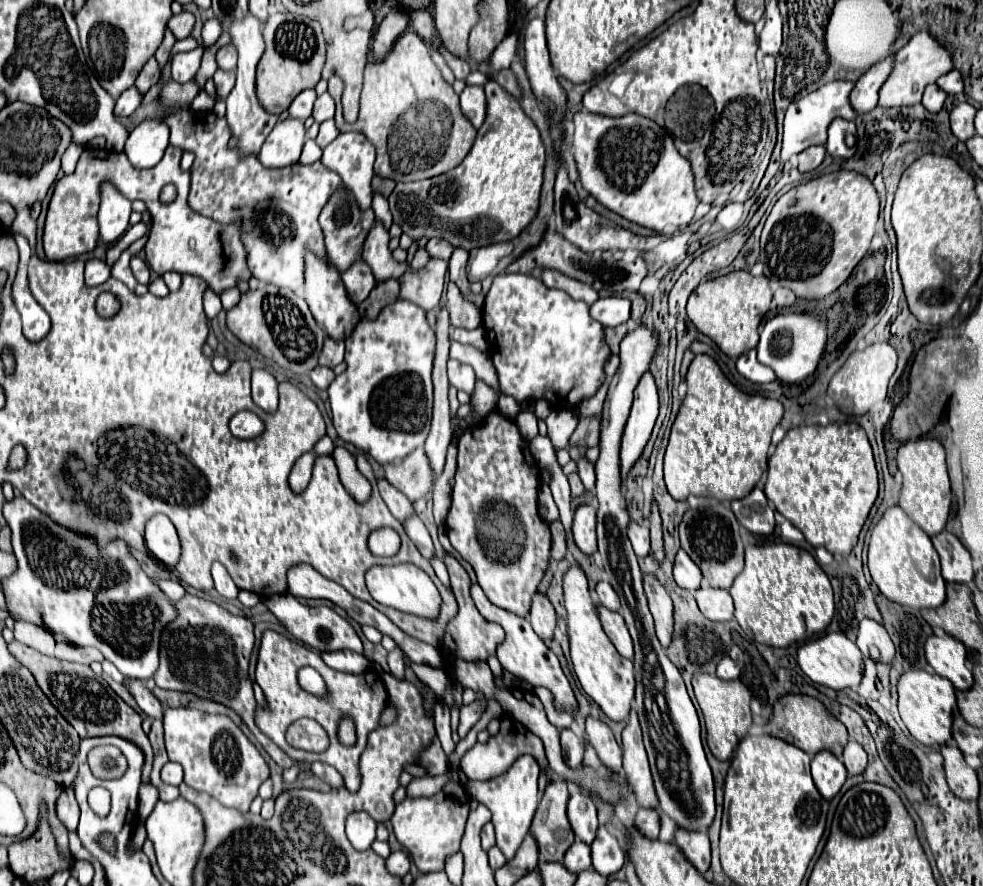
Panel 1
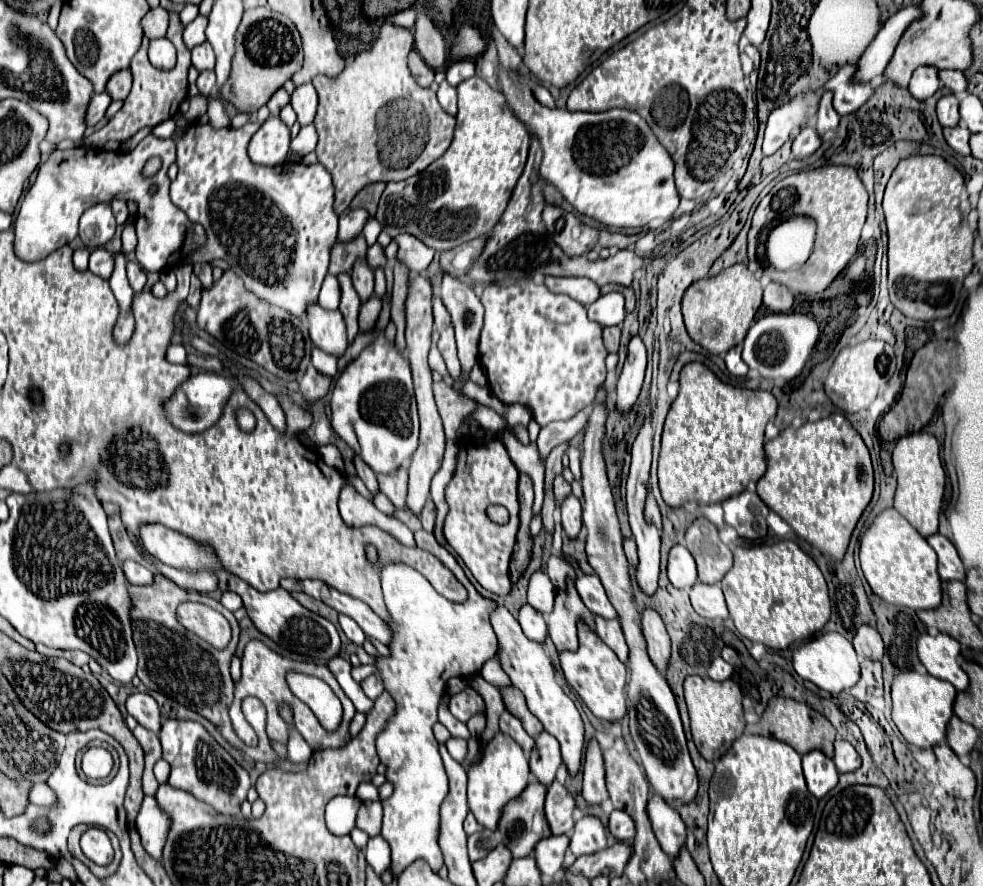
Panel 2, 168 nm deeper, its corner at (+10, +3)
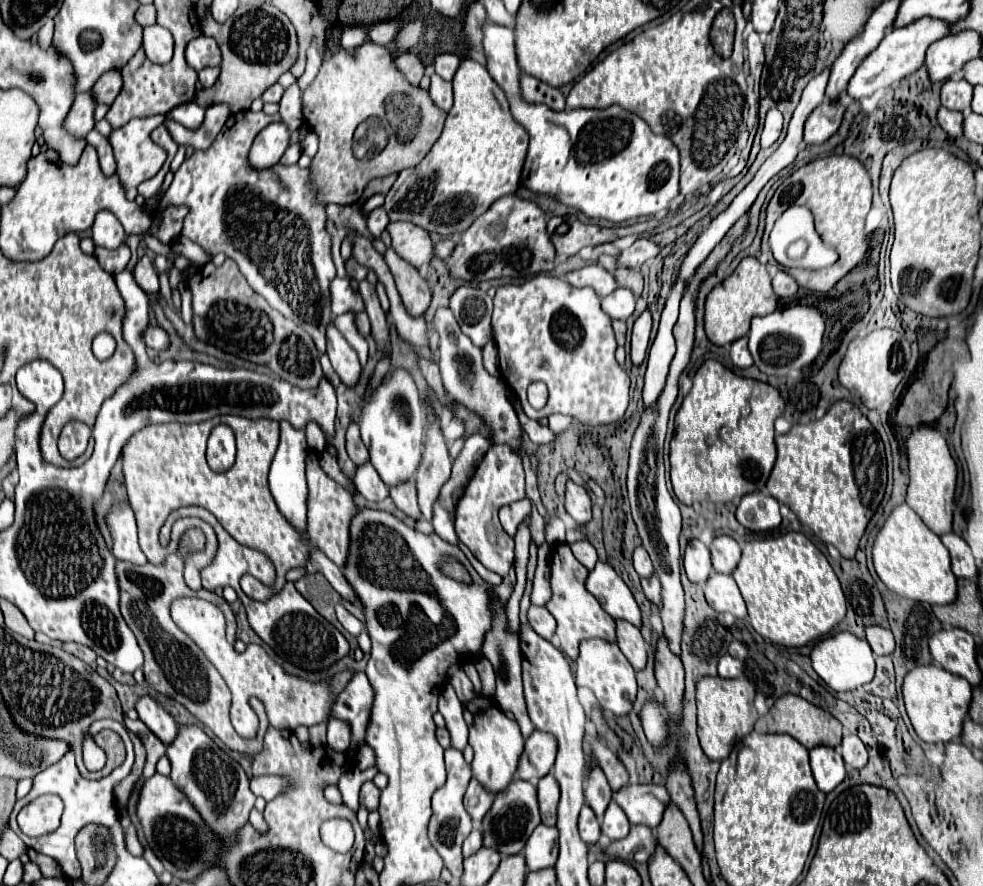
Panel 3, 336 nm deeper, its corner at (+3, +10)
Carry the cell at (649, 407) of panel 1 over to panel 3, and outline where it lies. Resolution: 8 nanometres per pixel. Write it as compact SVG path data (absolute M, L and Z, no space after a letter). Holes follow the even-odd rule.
M644 310L640 314L640 318L634 322L632 328L632 364L640 366L646 360L648 354L648 346L650 346L650 328L652 328L652 316L648 310Z

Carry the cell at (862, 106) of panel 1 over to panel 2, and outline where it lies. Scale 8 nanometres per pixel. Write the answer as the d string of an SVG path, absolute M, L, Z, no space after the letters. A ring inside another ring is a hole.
M907 5L903 9L899 9L895 15L891 15L879 29L879 33L875 35L875 39L869 43L869 47L865 49L865 53L859 59L859 69L857 69L857 77L859 81L873 81L877 79L883 69L887 67L887 63L893 57L893 51L901 39L901 35L905 33L905 29L923 17L923 9L921 5Z

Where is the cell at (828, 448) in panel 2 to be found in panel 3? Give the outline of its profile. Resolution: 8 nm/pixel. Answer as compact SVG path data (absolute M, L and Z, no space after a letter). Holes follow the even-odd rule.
M840 400L830 406L820 422L814 420L808 424L794 424L788 434L776 436L776 446L778 460L766 482L768 492L778 502L786 504L802 524L810 526L822 542L838 548L844 558L854 558L866 524L882 502L886 488L886 462L878 456L878 436L868 418L860 414L854 404Z

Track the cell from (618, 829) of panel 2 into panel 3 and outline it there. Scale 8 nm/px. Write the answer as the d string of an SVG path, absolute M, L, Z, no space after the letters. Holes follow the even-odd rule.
M610 802L602 820L602 834L608 840L620 840L626 838L628 832L630 832L630 822L626 814L622 814L622 808L616 802Z

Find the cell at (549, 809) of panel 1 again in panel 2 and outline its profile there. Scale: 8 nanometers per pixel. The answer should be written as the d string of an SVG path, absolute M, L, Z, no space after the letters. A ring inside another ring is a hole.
M529 781L523 793L509 801L501 811L497 833L501 833L501 843L511 851L513 859L531 855L535 841L551 835L543 819L545 791L545 785Z

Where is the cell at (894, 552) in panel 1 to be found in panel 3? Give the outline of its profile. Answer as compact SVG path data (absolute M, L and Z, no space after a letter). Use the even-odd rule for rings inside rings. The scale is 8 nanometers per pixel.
M908 504L896 506L886 518L874 540L872 560L878 578L898 596L928 604L950 604L956 598L956 576L950 570L946 546Z

